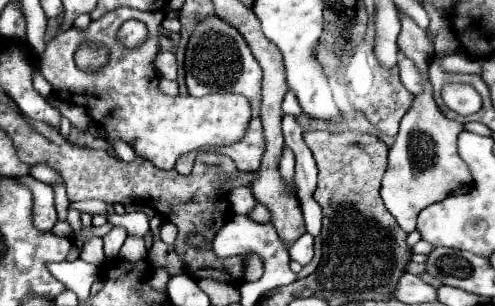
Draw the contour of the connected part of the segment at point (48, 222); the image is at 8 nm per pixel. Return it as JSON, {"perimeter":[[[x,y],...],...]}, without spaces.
{"perimeter":[[[30,175],[16,177],[16,181],[26,185],[32,191],[32,195],[34,195],[34,225],[40,231],[50,231],[54,227],[54,223],[58,221],[58,213],[56,213],[56,207],[54,207],[54,191],[52,191],[52,187],[42,183],[42,181],[36,181]]]}

